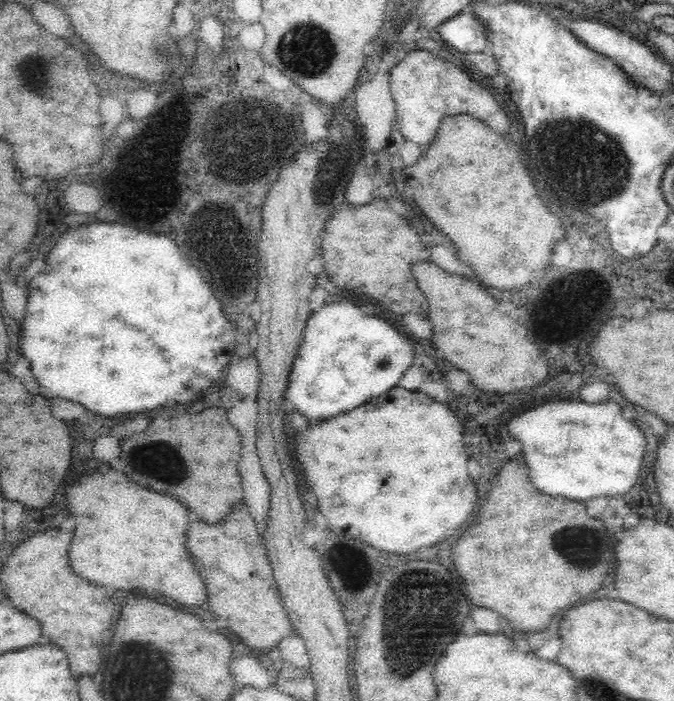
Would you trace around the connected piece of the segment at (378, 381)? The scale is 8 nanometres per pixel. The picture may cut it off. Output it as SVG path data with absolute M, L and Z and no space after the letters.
M350 300L325 302L320 310L312 312L306 320L297 349L283 390L283 400L287 408L300 412L308 422L340 414L360 406L369 398L385 393L397 385L404 370L413 364L414 358L412 344L400 331L378 316L362 314L360 306L356 308L356 304L352 304Z

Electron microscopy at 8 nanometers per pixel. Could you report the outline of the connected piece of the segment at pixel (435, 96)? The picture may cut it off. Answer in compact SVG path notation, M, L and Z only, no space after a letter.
M412 50L406 53L406 57L395 62L390 69L390 91L395 102L398 120L396 124L403 140L414 140L422 146L426 146L430 140L434 140L434 133L443 116L455 115L464 112L480 118L484 124L488 124L494 132L508 130L508 117L486 88L482 88L478 82L474 82L466 72L462 72L452 62L434 56L430 50Z

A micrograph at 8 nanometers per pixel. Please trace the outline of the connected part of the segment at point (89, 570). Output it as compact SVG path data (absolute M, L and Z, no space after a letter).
M108 468L106 472L76 476L64 488L64 500L68 514L74 518L68 548L74 574L98 586L156 590L180 600L186 594L186 602L180 604L206 600L206 588L184 548L188 512L176 498L144 488L126 474Z

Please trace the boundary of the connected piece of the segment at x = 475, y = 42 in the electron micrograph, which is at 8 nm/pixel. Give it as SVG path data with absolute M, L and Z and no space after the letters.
M462 12L446 19L442 26L438 26L437 32L446 44L458 48L460 52L471 54L489 48L488 27L474 13Z

